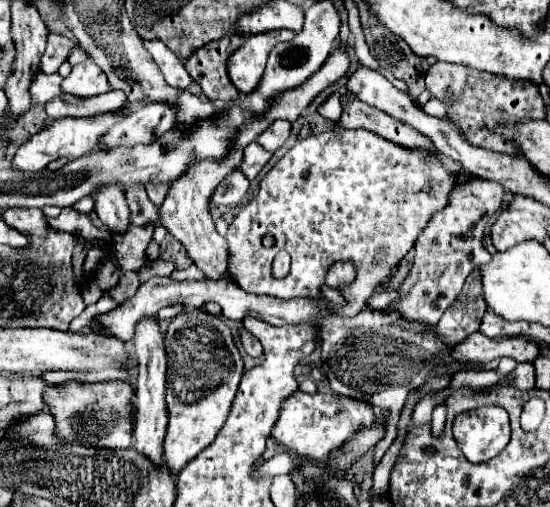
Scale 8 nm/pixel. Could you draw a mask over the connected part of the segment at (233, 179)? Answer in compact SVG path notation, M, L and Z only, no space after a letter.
M239 169L231 171L225 179L225 185L219 185L213 195L211 195L211 203L215 205L237 205L243 195L249 189L249 179L245 175L241 175Z

